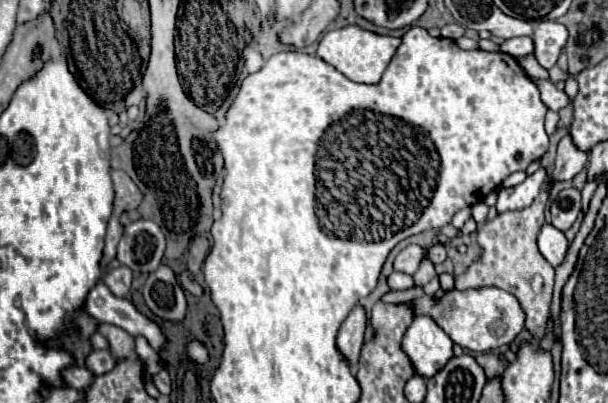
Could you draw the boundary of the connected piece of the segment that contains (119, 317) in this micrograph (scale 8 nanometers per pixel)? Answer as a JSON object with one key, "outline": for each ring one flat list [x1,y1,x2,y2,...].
{"outline":[[97,283,91,289,91,293,87,295,87,301,85,301,85,307,83,309,89,315,93,315,95,319,99,319,101,323,117,325,117,327,125,329,133,337,137,337,137,335,147,337,147,341,151,343,151,347,157,349,157,351,163,345,163,341,165,341,161,329,153,321,149,321,145,315,141,315,133,307,131,301,115,297,107,289,105,283]]}

